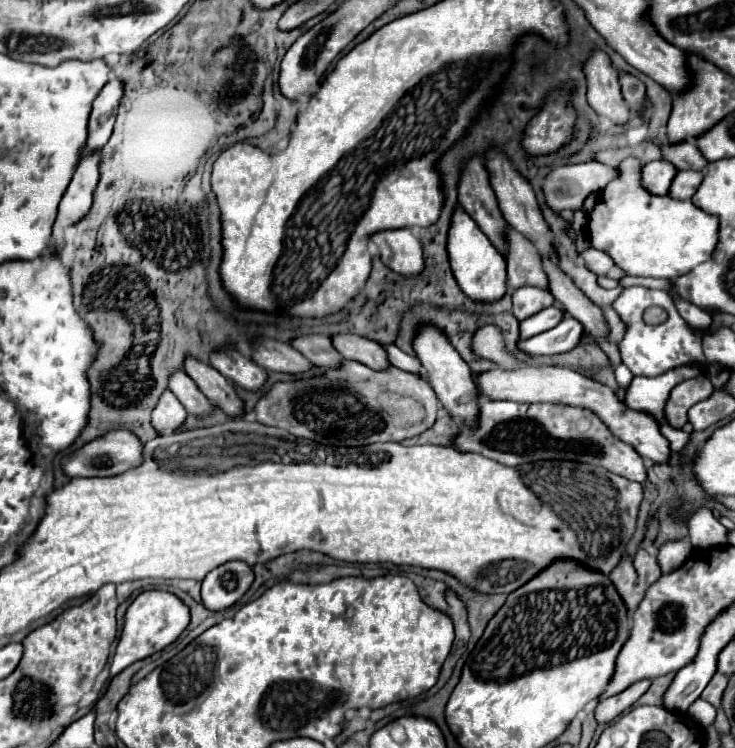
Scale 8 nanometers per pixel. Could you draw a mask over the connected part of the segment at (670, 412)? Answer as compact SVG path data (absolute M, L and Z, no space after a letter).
M698 376L698 378L676 384L674 390L670 392L670 398L664 408L664 414L670 422L670 426L682 428L688 422L688 418L686 418L688 408L706 400L712 392L714 392L714 386L706 376Z

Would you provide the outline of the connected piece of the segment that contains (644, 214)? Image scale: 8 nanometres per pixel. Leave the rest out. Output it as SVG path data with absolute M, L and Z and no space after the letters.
M626 158L620 164L620 170L624 172L622 178L616 178L600 196L596 202L594 212L590 214L588 222L588 236L592 240L592 246L598 250L604 250L614 258L622 270L630 276L652 276L652 278L668 278L676 280L682 274L690 272L694 266L704 264L714 254L714 248L718 244L718 216L708 214L694 206L690 200L670 200L668 196L652 196L646 194L640 186L640 162L636 158Z

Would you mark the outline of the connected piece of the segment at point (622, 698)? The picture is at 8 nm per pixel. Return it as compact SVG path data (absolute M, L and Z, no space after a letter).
M640 680L636 684L632 684L630 688L626 688L624 692L604 698L602 702L598 702L598 706L594 708L594 718L598 724L608 724L614 718L618 718L624 710L628 710L650 686L650 680Z

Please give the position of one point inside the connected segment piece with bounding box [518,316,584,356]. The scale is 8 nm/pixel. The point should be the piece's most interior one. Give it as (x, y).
(565, 336)

